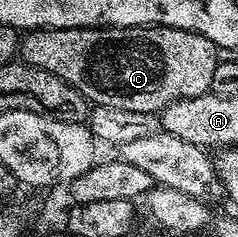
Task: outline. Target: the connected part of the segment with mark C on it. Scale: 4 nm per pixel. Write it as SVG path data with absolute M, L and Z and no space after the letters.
M168 25L131 29L33 29L22 34L18 56L24 65L41 67L65 79L92 106L158 114L177 99L211 92L219 51L205 35Z

